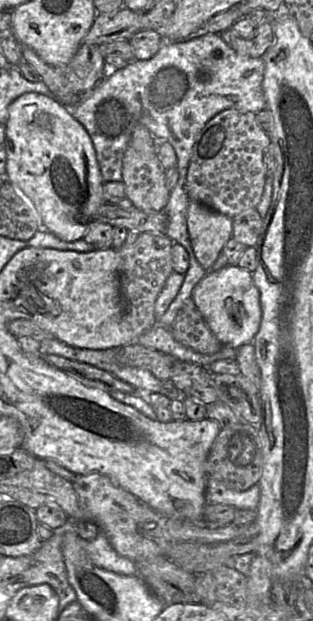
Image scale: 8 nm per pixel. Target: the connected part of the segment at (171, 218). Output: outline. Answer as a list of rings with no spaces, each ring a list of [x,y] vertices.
[[[215,33],[181,41],[165,41],[150,59],[133,60],[112,74],[107,73],[91,92],[69,109],[85,127],[93,142],[104,182],[122,181],[123,156],[137,126],[146,127],[157,140],[166,140],[172,145],[177,156],[178,180],[163,209],[168,218],[166,236],[185,247],[188,253],[194,253],[187,226],[190,198],[186,191],[186,176],[195,138],[205,124],[221,111],[236,109],[256,114],[267,109],[262,88],[264,72],[265,63],[262,58],[238,54]]]

